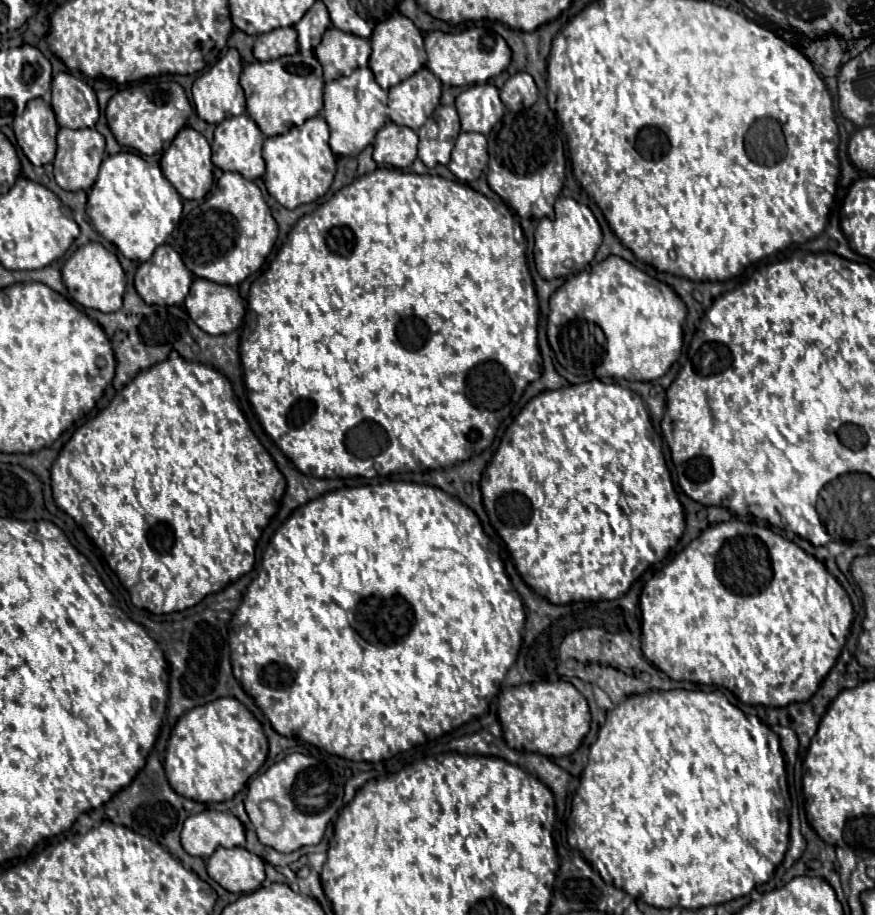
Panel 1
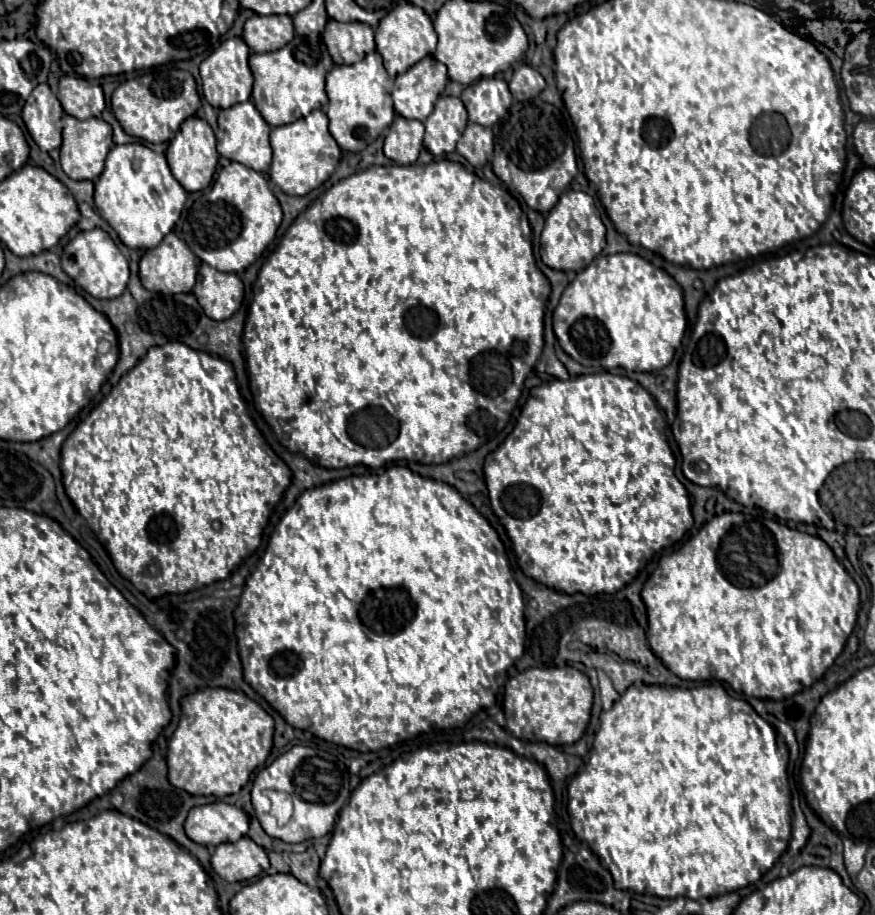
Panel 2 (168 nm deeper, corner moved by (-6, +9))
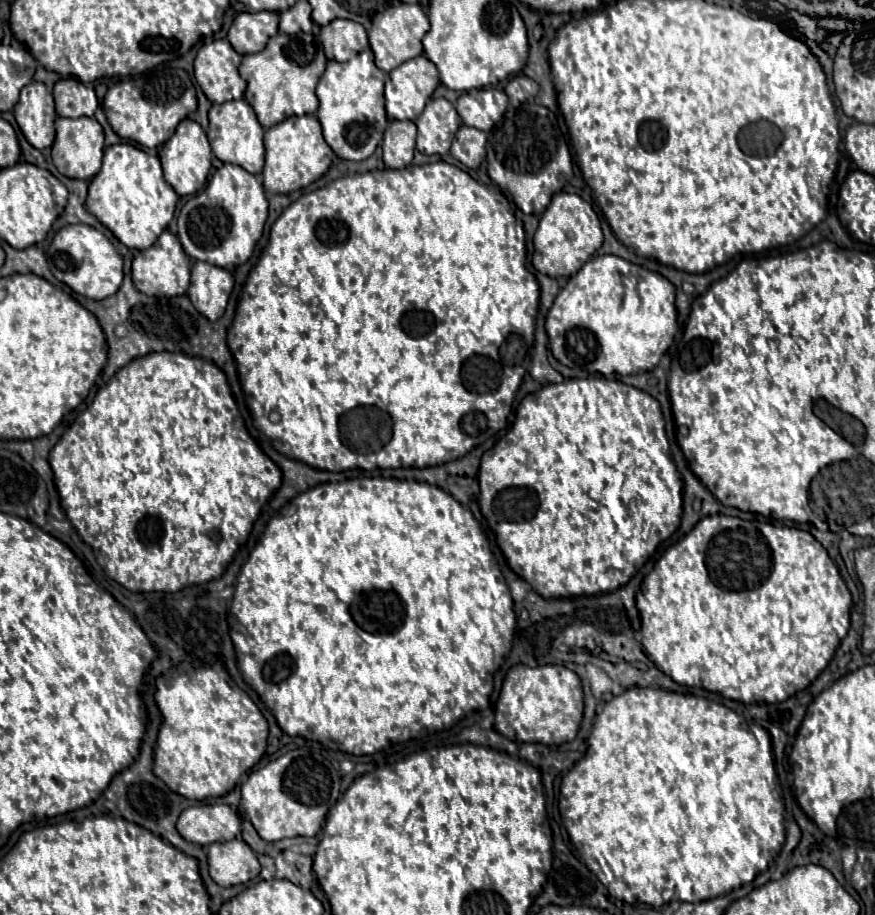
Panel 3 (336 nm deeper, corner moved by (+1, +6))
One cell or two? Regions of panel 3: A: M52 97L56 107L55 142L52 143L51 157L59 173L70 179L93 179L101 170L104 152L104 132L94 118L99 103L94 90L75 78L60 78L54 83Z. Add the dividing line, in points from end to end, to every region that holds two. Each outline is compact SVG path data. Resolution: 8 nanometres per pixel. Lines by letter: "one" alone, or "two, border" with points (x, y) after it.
A: two, border (58, 117), (77, 118), (83, 115), (93, 117)

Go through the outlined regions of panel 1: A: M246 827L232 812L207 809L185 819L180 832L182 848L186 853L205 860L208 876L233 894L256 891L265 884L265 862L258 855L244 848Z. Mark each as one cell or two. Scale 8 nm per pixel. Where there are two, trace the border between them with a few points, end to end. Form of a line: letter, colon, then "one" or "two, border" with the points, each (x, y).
A: two, border (243, 846), (218, 847), (206, 860)

